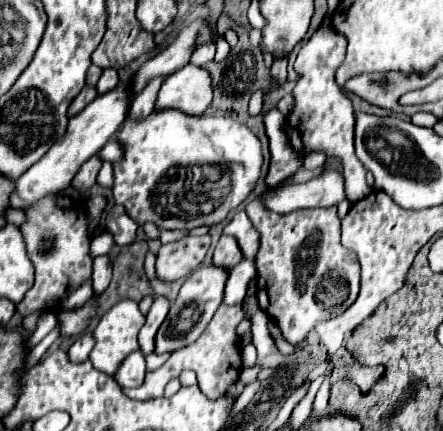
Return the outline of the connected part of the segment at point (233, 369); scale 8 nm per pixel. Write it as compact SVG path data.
M221 304L219 310L215 312L215 316L211 318L211 322L207 324L205 332L197 338L197 342L173 352L171 358L159 370L147 372L145 382L139 388L125 390L125 394L131 396L131 398L157 398L157 396L163 396L163 390L165 390L167 382L171 378L177 378L181 370L189 368L189 370L193 370L197 374L199 386L207 394L207 398L211 398L211 400L223 398L225 392L239 380L241 368L243 368L243 358L241 358L241 348L239 348L239 334L237 334L237 326L239 326L241 320L243 320L243 308L239 304L235 304L235 306Z

